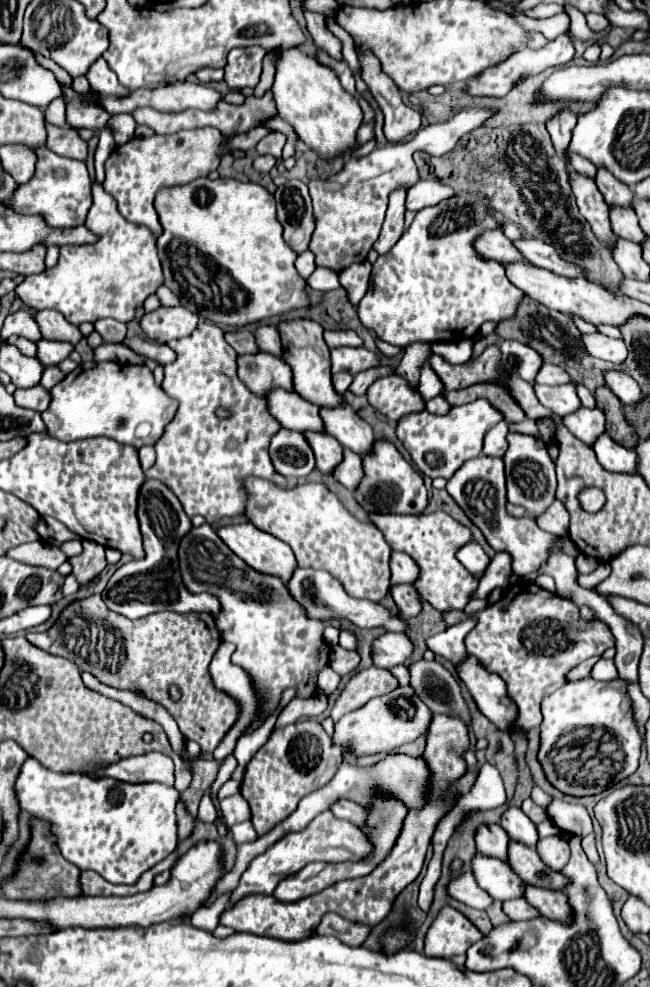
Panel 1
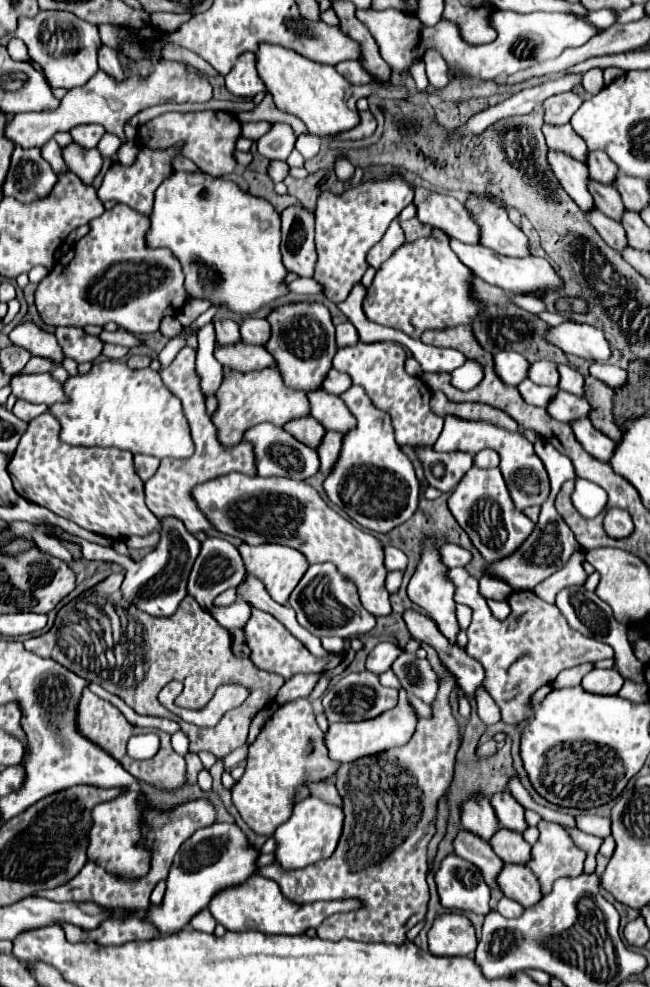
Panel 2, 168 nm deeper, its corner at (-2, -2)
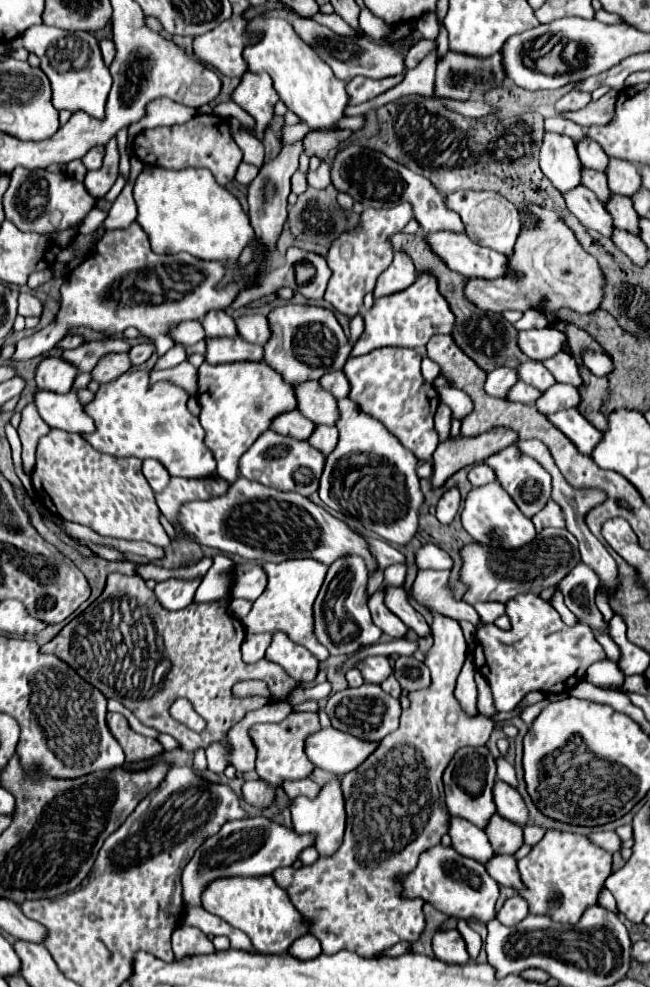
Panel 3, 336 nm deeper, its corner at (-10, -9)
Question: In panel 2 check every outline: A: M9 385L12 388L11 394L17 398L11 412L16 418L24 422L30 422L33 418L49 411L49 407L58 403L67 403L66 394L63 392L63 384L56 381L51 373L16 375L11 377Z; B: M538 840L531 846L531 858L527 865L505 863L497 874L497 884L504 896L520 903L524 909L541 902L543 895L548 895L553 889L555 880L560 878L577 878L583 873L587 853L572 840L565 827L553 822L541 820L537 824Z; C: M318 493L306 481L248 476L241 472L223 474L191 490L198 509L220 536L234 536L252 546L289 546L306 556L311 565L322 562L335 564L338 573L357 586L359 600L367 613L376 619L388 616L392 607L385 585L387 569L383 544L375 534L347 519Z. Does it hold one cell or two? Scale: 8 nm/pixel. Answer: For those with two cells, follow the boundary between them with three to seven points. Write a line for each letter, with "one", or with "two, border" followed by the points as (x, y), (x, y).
A: two, border (17, 399), (41, 403), (48, 407)
B: two, border (527, 864), (536, 879), (543, 894)
C: one

